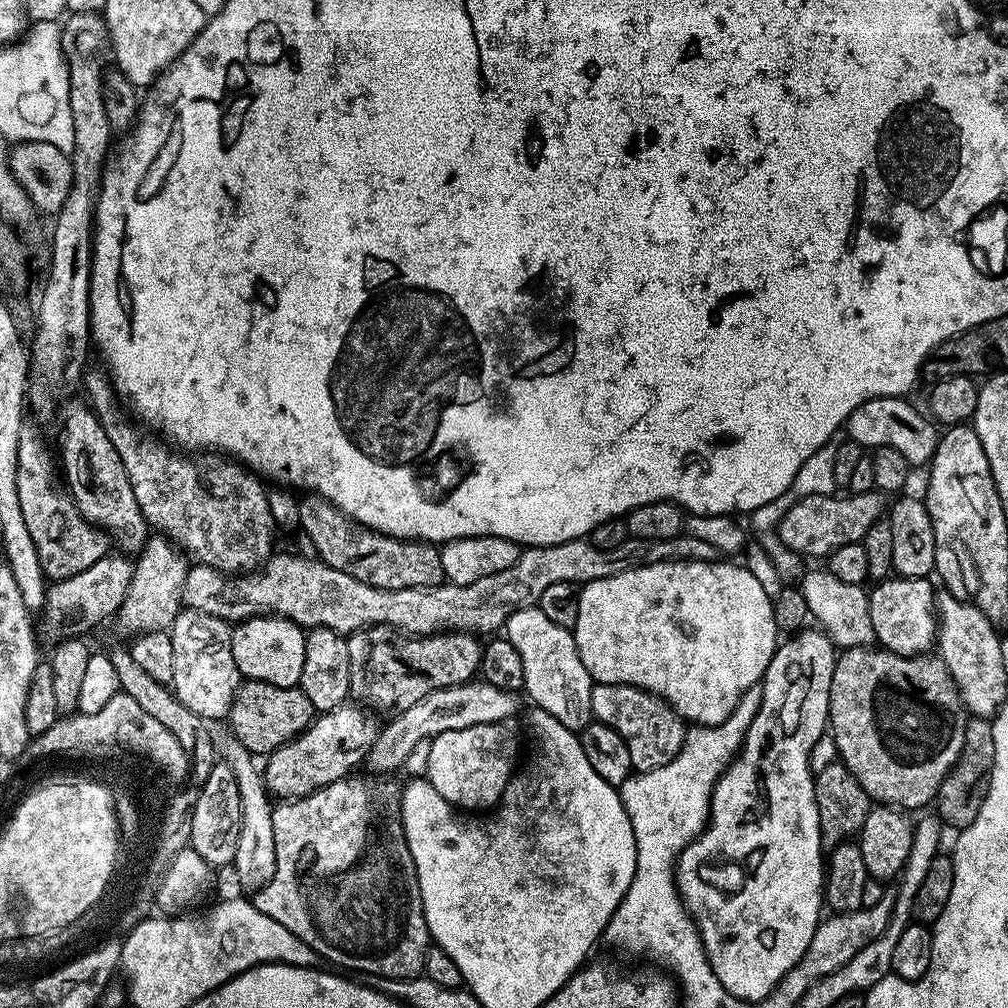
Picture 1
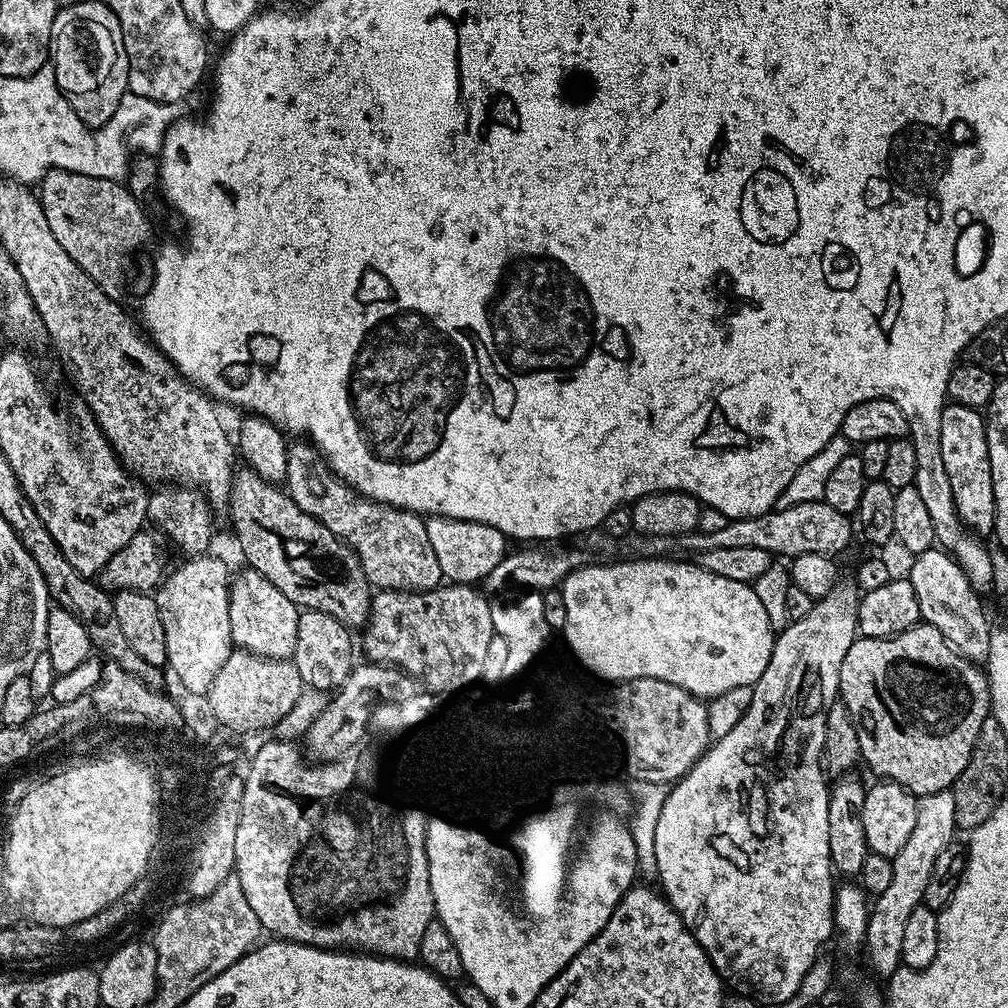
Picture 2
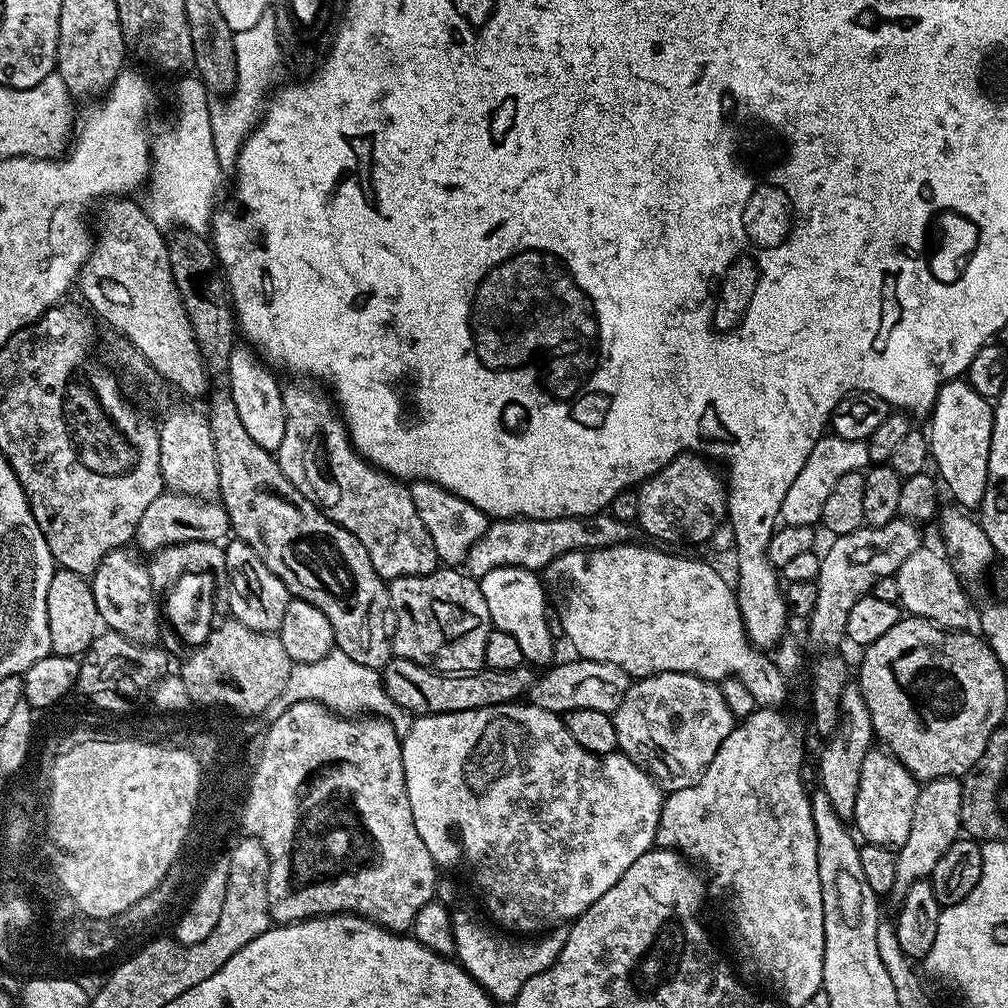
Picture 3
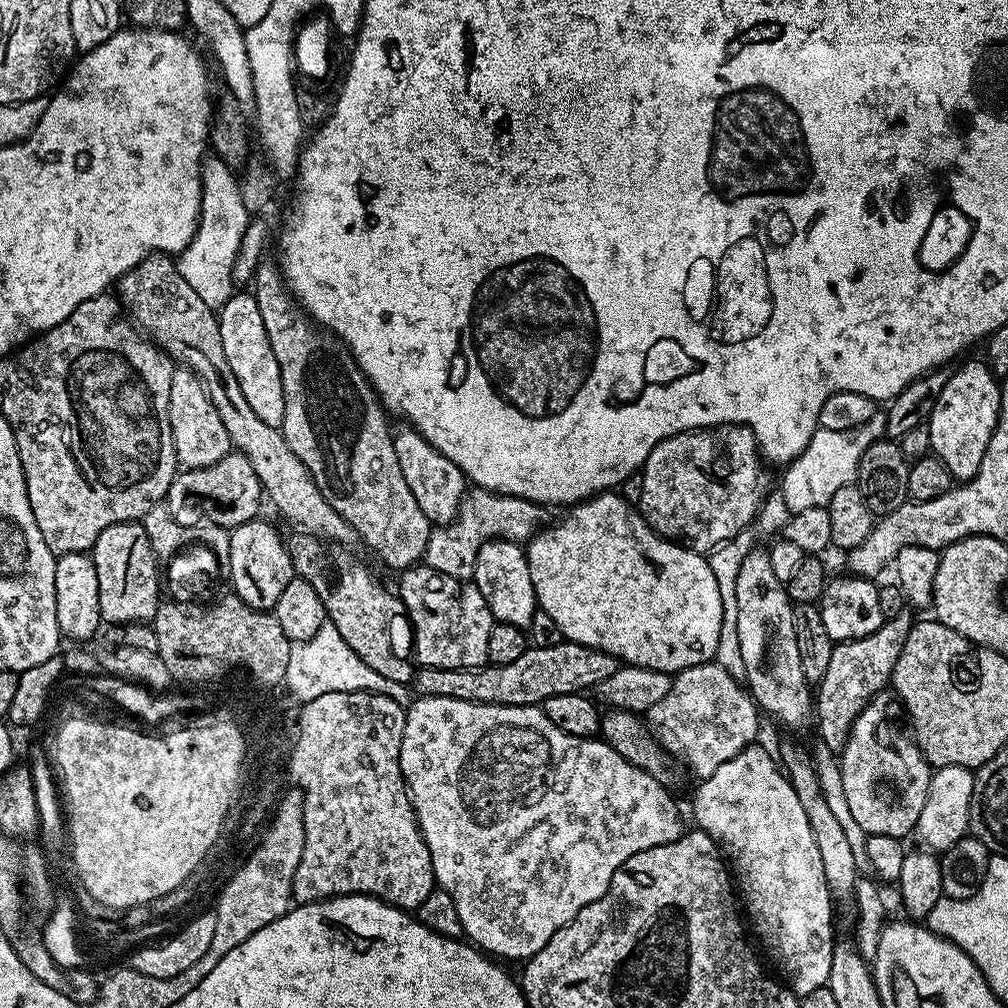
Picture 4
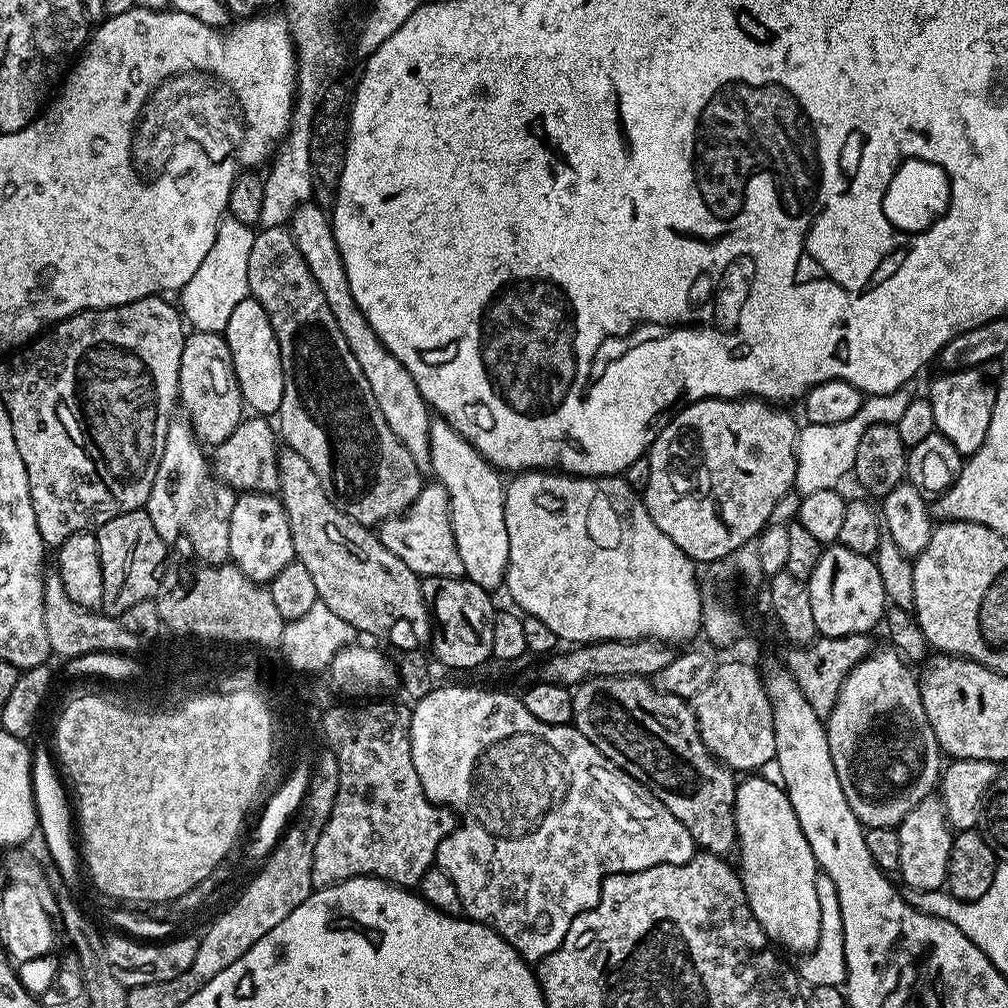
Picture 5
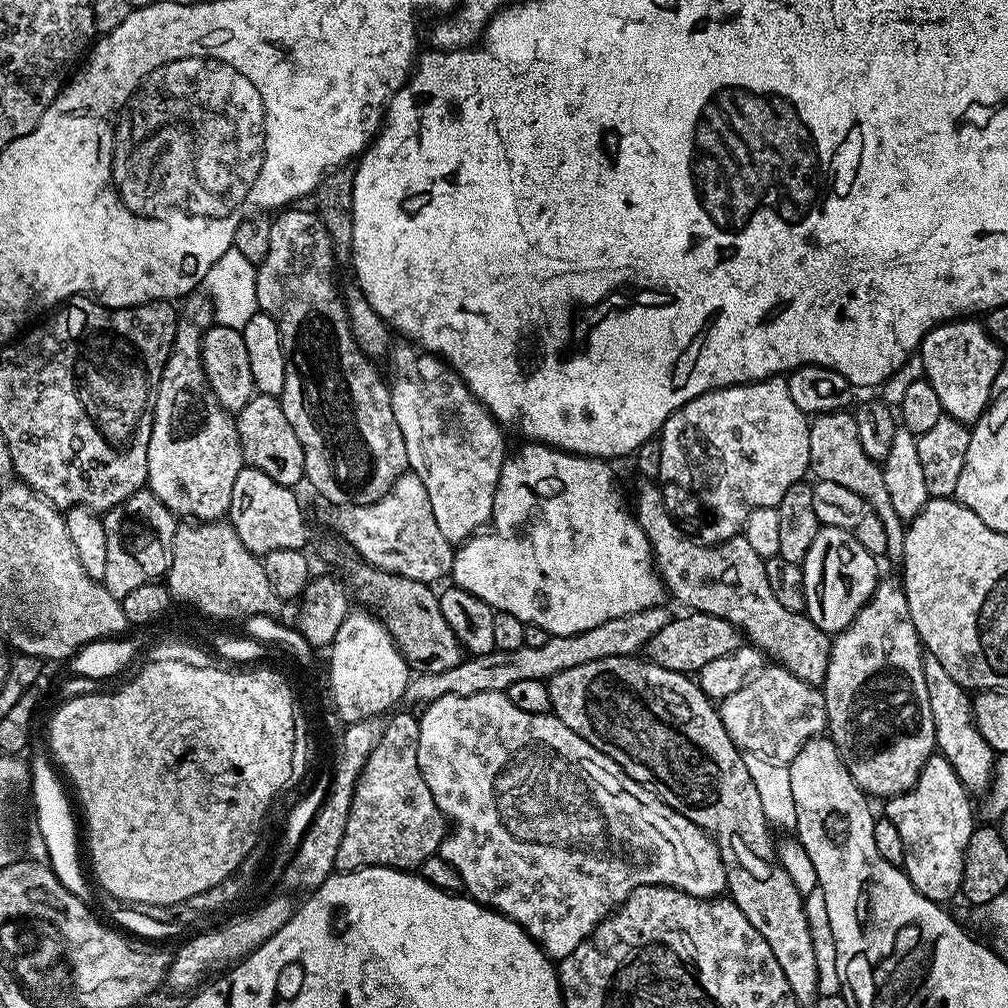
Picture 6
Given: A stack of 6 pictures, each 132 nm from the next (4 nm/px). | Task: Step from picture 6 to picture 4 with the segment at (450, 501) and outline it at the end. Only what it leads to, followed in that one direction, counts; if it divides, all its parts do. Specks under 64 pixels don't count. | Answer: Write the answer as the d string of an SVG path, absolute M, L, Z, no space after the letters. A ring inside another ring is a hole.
M491 540L478 550L478 562L472 571L472 580L476 588L486 598L490 606L493 621L518 626L528 630L531 619L538 609L534 582L530 582L530 566L525 549L509 540Z

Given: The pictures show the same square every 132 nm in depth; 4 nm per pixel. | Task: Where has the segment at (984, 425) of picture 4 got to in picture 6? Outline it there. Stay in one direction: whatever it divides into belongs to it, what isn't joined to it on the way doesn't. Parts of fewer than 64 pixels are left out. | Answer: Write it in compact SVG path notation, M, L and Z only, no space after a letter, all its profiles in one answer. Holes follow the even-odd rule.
M976 318L948 320L931 328L922 338L918 355L922 358L924 379L934 386L945 416L973 425L992 400L992 387L1006 362L1005 349Z

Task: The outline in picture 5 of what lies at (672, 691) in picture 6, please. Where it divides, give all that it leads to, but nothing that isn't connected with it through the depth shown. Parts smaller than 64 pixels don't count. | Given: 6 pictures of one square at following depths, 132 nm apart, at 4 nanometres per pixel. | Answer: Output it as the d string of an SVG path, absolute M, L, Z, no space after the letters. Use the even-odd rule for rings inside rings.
M615 676L614 678L583 680L581 684L575 685L572 697L574 698L574 714L572 715L572 724L574 727L577 728L607 760L614 762L626 774L630 774L634 777L638 784L645 784L650 791L660 799L662 806L666 806L666 810L670 810L670 814L674 814L674 818L678 818L682 822L682 826L686 826L686 830L690 830L693 840L696 841L701 849L713 852L715 856L727 857L729 855L728 851L730 851L731 848L733 851L733 849L737 847L736 786L738 780L733 770L728 768L723 761L719 760L704 744L700 737L700 726L696 721L696 709L689 701L683 700L681 696L659 691L651 679L642 676Z

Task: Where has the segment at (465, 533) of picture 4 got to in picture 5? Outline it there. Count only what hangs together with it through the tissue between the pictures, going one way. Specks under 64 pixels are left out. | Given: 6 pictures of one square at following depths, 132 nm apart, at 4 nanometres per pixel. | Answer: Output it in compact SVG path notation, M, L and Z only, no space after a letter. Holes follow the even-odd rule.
M425 483L421 487L418 498L400 516L385 520L379 525L380 541L382 546L386 546L386 550L390 550L390 554L398 554L398 558L402 558L402 562L406 562L406 566L410 566L410 570L414 570L421 578L463 577L464 567L454 540L452 507L448 501L448 492L443 484L431 483Z

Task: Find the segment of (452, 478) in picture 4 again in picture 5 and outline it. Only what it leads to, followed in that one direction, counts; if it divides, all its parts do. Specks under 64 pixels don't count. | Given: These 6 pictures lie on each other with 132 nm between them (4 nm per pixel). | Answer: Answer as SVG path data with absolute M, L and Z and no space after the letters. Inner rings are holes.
M315 202L303 204L291 216L290 231L302 258L306 258L306 266L310 266L310 274L314 274L314 282L318 282L318 290L322 290L326 297L326 306L330 306L338 322L338 330L346 334L346 346L350 346L358 366L362 366L362 374L366 374L366 382L378 402L378 410L382 410L382 418L386 418L386 426L390 426L398 442L410 450L410 458L414 458L416 465L422 470L427 469L432 463L430 426L433 421L428 403L422 398L414 378L410 378L410 370L406 370L406 366L402 366L402 362L386 350L370 322L366 322L362 310L358 310L358 302L354 302L354 294L350 294L350 278L346 278L346 266L334 238L331 215Z

